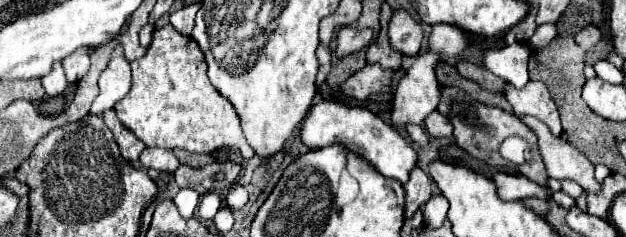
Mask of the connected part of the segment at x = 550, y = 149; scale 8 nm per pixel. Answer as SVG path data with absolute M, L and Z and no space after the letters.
M520 115L518 119L536 133L538 151L542 155L548 177L572 179L590 193L600 191L600 183L594 179L594 165L584 155L580 155L580 151L572 149L572 145L562 137L552 135L542 121L536 121L530 115Z

